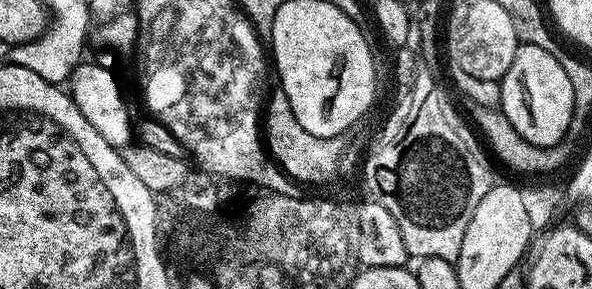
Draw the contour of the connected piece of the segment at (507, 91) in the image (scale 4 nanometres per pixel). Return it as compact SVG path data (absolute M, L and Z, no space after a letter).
M520 43L513 64L498 86L499 109L526 141L536 146L552 147L564 139L574 113L574 89L570 86L570 77L566 77L566 69L558 65L558 57L554 57L551 49Z

